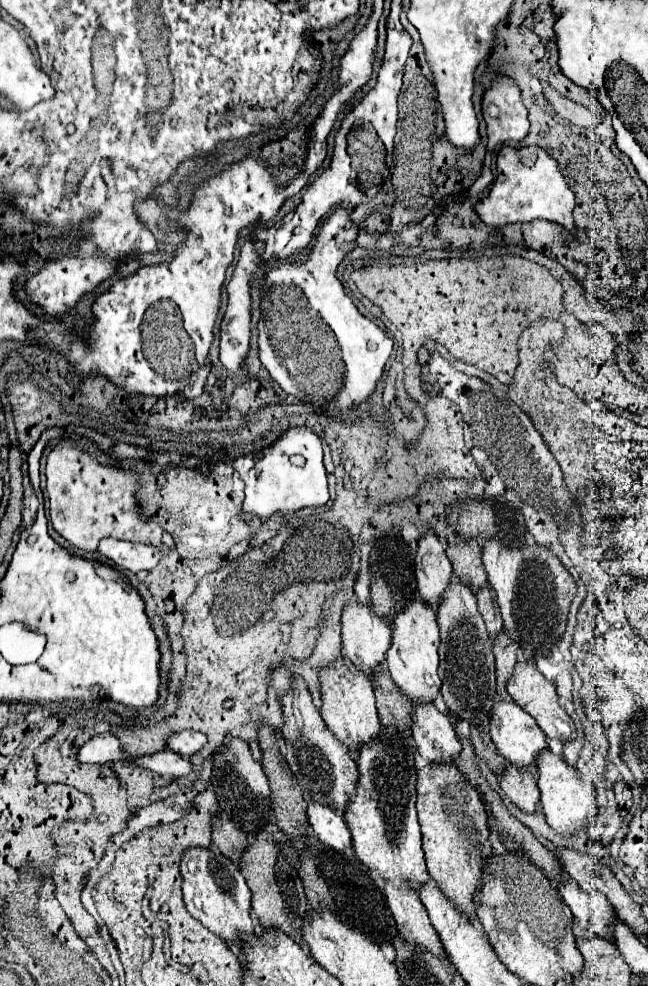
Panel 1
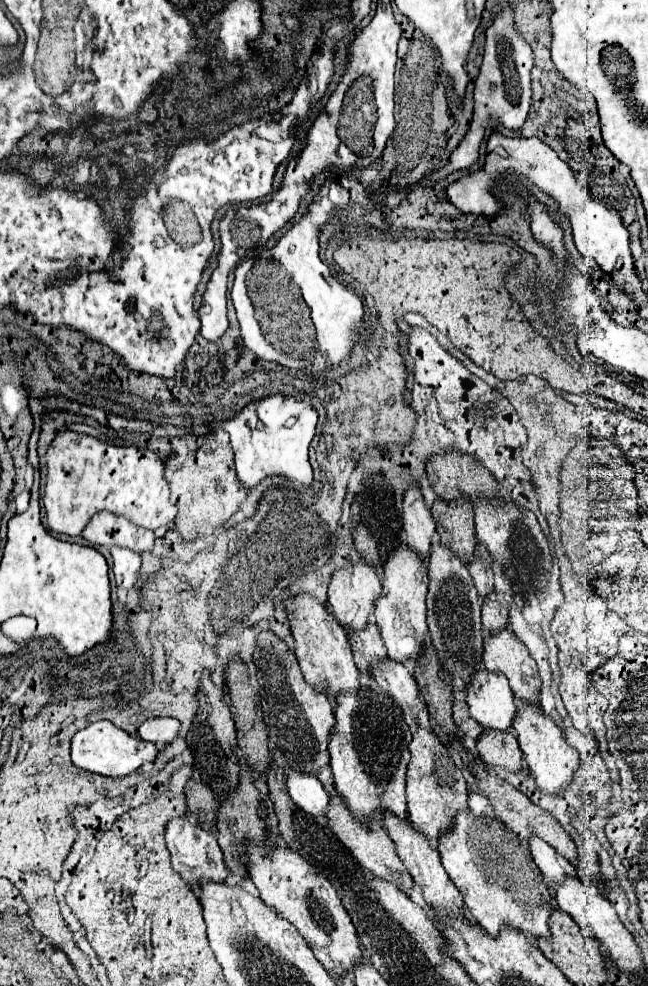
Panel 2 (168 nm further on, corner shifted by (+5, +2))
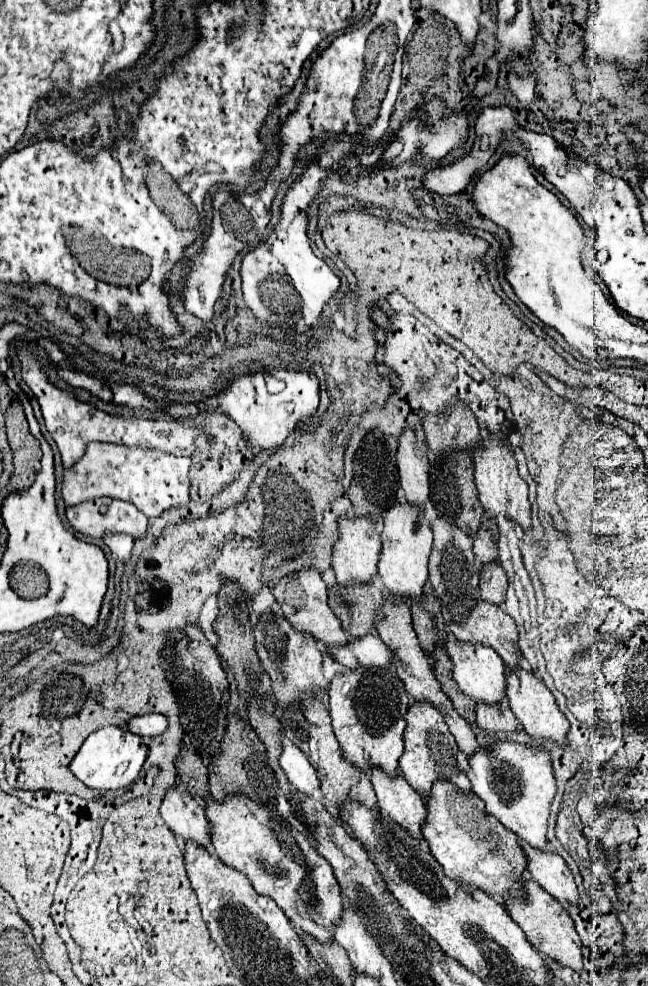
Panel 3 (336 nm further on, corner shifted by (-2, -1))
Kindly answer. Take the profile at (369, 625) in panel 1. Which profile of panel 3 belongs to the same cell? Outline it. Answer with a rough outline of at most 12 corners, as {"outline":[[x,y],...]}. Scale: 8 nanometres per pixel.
{"outline":[[364,517],[342,519],[338,585],[372,583],[382,543]]}

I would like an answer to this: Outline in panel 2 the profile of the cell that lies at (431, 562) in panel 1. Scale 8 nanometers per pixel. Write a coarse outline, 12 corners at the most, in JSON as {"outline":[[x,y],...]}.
{"outline":[[417,484],[403,496],[407,544],[427,558],[435,522]]}

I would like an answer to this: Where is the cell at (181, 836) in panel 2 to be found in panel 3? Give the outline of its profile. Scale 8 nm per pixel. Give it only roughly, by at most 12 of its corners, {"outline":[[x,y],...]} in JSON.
{"outline":[[182,789],[166,793],[160,815],[180,843],[212,851],[204,807]]}

